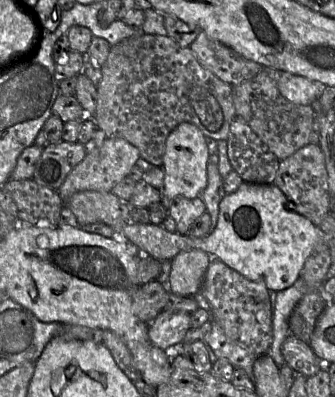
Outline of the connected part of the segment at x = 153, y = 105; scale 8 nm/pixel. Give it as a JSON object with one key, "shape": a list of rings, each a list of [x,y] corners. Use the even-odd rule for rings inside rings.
{"shape":[[[154,35],[154,41],[150,49],[140,49],[136,58],[129,58],[126,56],[121,47],[121,43],[115,46],[111,46],[109,55],[105,63],[101,66],[102,79],[97,85],[97,104],[93,120],[95,121],[97,128],[104,131],[107,138],[119,138],[124,139],[138,148],[140,156],[156,167],[162,167],[165,143],[168,135],[173,129],[183,122],[192,123],[197,126],[206,138],[212,138],[214,140],[227,141],[232,121],[236,118],[236,109],[233,103],[233,87],[222,81],[216,75],[209,70],[205,69],[198,62],[195,54],[189,47],[181,47],[177,42],[168,36]]]}

